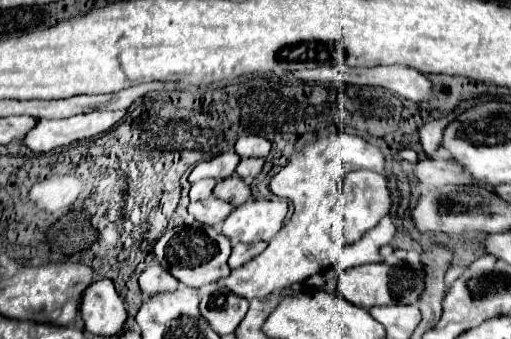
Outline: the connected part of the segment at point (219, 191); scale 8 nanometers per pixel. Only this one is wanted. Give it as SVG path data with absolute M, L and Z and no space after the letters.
M232 175L228 179L222 179L214 187L214 195L218 199L224 199L224 201L234 203L238 207L238 205L242 205L242 203L246 203L250 199L250 187L238 175Z

